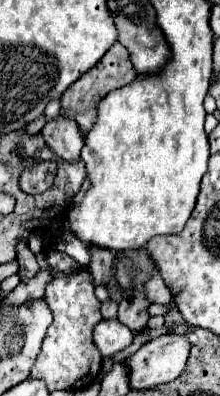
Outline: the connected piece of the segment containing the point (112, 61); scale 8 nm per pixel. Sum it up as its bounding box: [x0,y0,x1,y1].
[61,44,137,136]

